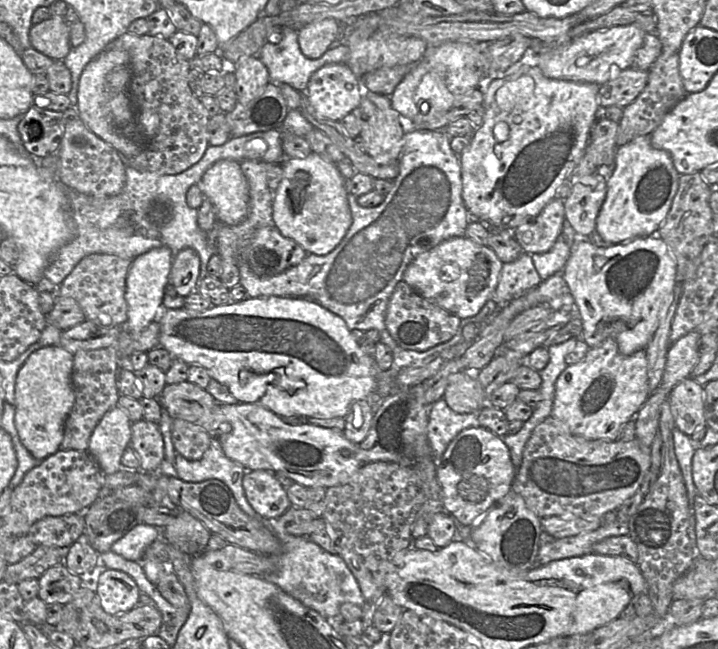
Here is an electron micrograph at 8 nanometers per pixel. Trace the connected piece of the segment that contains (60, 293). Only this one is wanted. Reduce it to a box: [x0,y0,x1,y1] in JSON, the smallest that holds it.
[56,254,131,327]

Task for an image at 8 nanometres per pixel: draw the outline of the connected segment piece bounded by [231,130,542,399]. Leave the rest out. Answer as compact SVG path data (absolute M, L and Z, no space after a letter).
M443 130L407 131L398 160L399 173L383 202L372 208L362 207L357 203L358 197L348 193L352 224L339 245L326 255L307 254L300 264L270 277L259 277L253 273L248 263L242 260L240 250L257 229L275 226L272 218L274 192L266 183L267 171L275 163L260 160L241 162L242 172L249 185L249 213L242 223L231 227L238 237L240 285L245 288L247 298L308 298L340 316L350 330L378 330L380 342L389 347L393 355L391 367L380 371L378 375L376 393L382 399L400 390L396 376L401 368L421 363L427 357L457 344L463 339L462 329L466 324L484 320L499 306L507 305L542 281L531 255L523 252L515 261L503 264L492 298L475 316L461 319L457 332L450 340L424 351L407 350L399 346L388 332L385 325L388 303L397 283L403 280L408 265L418 255L441 242L466 236L471 216L462 199L459 155L451 149L450 139Z

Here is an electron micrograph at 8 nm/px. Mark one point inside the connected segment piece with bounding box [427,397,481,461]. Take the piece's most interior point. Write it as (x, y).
(444, 424)

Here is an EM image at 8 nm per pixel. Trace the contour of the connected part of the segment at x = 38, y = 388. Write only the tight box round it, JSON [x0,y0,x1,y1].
[15,345,73,460]

